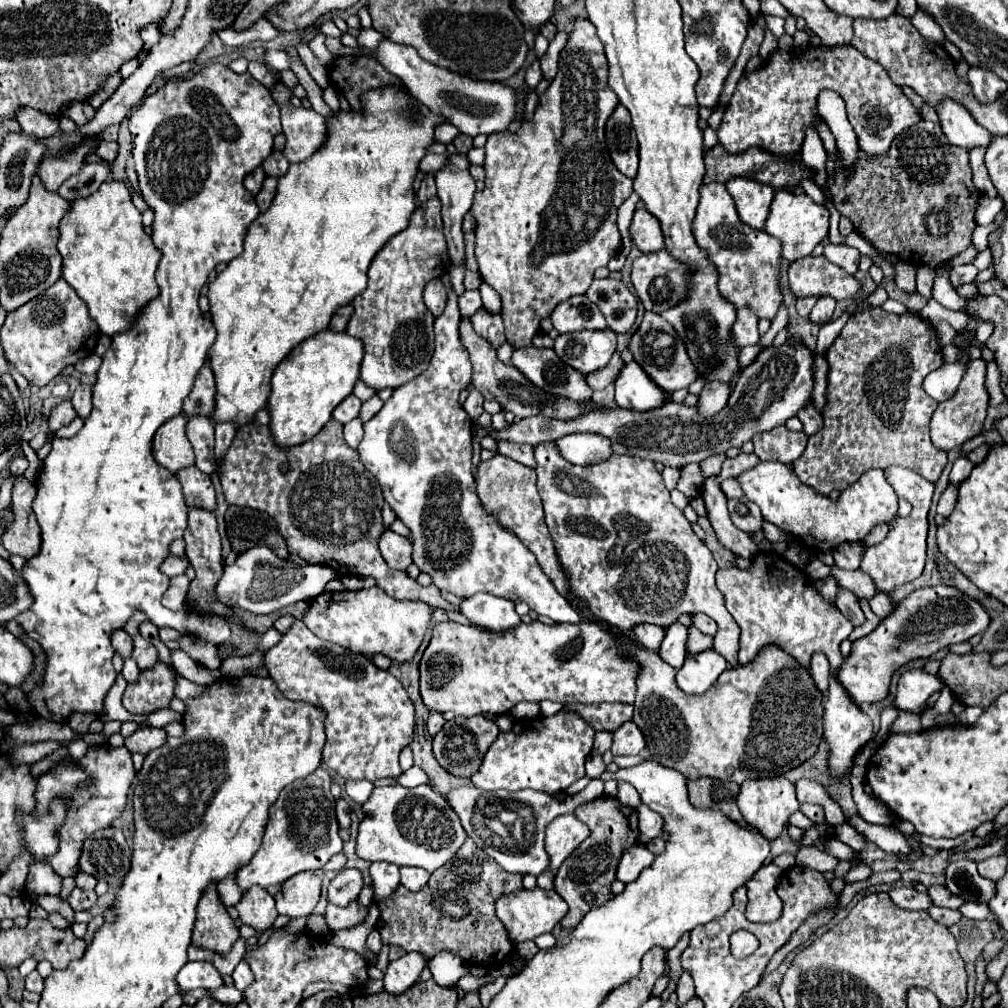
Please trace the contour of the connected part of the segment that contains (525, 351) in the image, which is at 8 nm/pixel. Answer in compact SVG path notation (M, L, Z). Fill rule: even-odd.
M532 345L520 347L512 355L512 365L536 387L548 393L570 399L592 397L590 387L586 387L584 375L574 371L572 367L566 367L566 363L562 363L552 349L536 349Z

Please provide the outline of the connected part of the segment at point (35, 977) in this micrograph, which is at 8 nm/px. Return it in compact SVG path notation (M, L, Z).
M32 971L32 973L26 977L26 989L28 989L28 991L34 991L34 993L42 993L44 981L42 981L42 977L40 977L36 971Z

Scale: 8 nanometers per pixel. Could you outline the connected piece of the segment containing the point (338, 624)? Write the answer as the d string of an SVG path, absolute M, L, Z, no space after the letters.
M370 587L360 591L322 593L312 601L302 621L316 637L336 643L348 651L366 655L368 661L372 661L376 653L382 653L394 661L406 663L418 651L428 629L430 615L432 609L426 603L396 601L380 587Z

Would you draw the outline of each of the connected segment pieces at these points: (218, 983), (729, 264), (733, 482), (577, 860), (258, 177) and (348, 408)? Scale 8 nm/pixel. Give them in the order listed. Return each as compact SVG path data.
M194 961L194 963L186 963L178 975L178 993L184 995L192 989L204 987L204 989L218 989L224 985L220 973L216 971L216 967L212 963L206 961Z
M708 183L700 187L700 203L692 221L692 233L696 245L708 253L708 259L718 271L718 291L734 307L750 303L754 313L764 319L774 319L780 309L782 293L778 287L780 243L766 231L748 227L738 219L734 199L720 183Z
M724 479L722 481L722 491L726 493L727 499L740 499L744 496L744 491L738 483L738 479Z
M602 795L594 801L578 805L574 809L574 815L590 827L590 835L570 853L570 857L560 865L558 873L554 875L554 891L568 903L568 913L560 921L562 927L568 927L568 929L574 929L576 923L590 909L600 907L612 897L610 885L616 879L616 867L620 863L622 853L640 843L636 809L632 807L622 809L616 797Z
M258 169L258 171L252 171L252 173L244 179L244 187L246 187L246 191L248 191L250 195L256 195L256 193L260 191L260 187L262 187L262 181L264 181L264 171Z
M350 395L350 397L346 397L336 409L334 409L334 415L332 415L332 419L336 419L338 423L348 423L348 421L352 421L354 417L358 417L358 411L360 411L360 405L362 405L362 401L356 397L356 395Z

